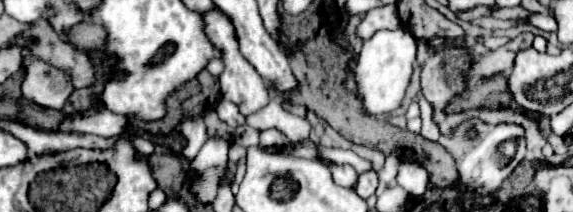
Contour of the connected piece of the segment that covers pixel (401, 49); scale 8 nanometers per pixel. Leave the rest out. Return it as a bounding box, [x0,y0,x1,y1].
[353,30,417,116]

